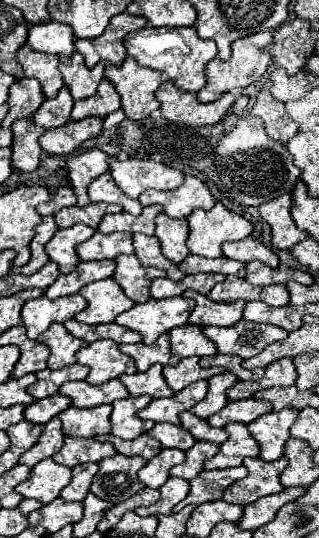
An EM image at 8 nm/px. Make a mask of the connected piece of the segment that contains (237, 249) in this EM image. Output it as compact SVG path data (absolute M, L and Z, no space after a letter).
M247 236L245 240L239 240L239 242L225 242L223 254L233 260L239 260L243 264L247 264L251 260L259 260L271 268L277 268L277 264L279 264L277 254L273 250L269 250L261 240L251 238L251 236Z

